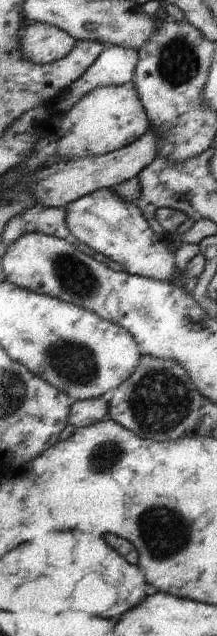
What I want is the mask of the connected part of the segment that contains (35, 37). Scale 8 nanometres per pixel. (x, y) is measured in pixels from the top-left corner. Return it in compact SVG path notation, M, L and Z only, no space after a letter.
M27 21L22 28L20 50L28 62L50 64L70 54L76 39L66 31L48 23Z

